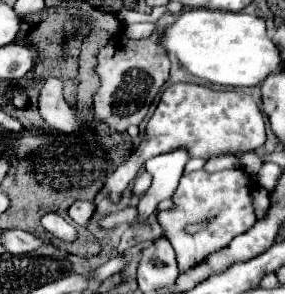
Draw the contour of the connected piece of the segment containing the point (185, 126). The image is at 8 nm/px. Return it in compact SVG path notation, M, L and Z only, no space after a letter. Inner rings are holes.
M177 82L169 86L157 104L151 120L147 122L143 140L139 146L131 150L128 158L117 168L111 178L105 182L109 198L113 202L119 200L121 192L129 186L129 182L139 174L145 162L157 154L167 154L173 150L187 150L192 157L208 158L211 155L236 151L254 151L266 141L263 112L255 104L255 100L241 90L211 90L199 84ZM229 138L229 142L225 142ZM233 140L237 140L239 142Z

